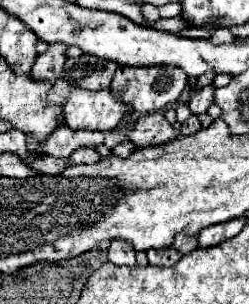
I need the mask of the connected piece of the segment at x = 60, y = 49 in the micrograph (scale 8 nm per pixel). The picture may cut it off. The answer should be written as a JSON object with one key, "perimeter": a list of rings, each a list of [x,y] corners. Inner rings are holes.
{"perimeter":[[[52,43],[48,49],[34,59],[34,67],[30,75],[34,79],[48,79],[50,83],[56,83],[62,73],[62,65],[66,63],[66,51],[68,47],[64,43]]]}

